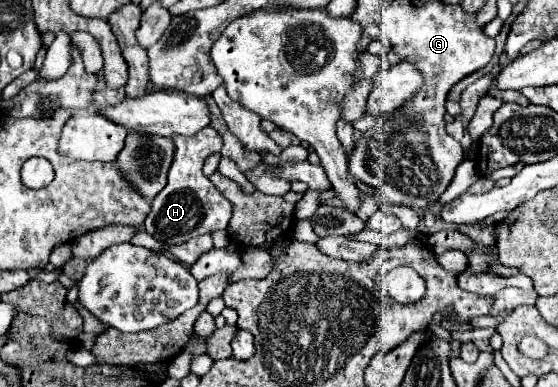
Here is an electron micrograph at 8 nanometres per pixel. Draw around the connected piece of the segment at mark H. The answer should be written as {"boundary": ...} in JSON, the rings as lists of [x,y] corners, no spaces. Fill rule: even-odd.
{"boundary":[[[204,127],[200,133],[192,137],[176,135],[172,139],[176,145],[176,153],[172,167],[168,171],[168,183],[154,197],[150,213],[144,221],[144,229],[160,243],[180,245],[198,235],[224,229],[232,217],[232,203],[224,199],[220,191],[210,183],[210,179],[202,173],[202,165],[206,157],[222,149],[222,137],[218,135],[218,131],[214,131],[212,127]]]}

